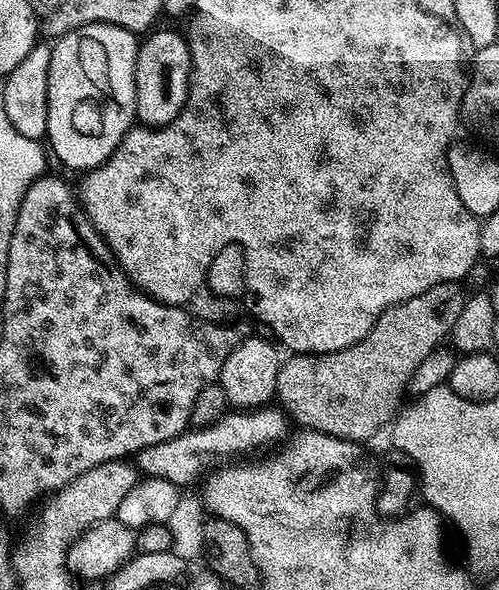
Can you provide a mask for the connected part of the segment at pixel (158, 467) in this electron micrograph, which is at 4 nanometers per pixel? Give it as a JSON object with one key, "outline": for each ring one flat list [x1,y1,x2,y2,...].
{"outline":[[257,408,251,412,229,412,222,420,218,420,205,430,189,429,177,438,166,440,162,444,154,444,142,448,134,456,134,466,141,475,150,478,165,478,184,488,192,481,204,466,204,458,211,454,230,454,260,446,263,442,270,442,284,430,286,418,279,409]]}

